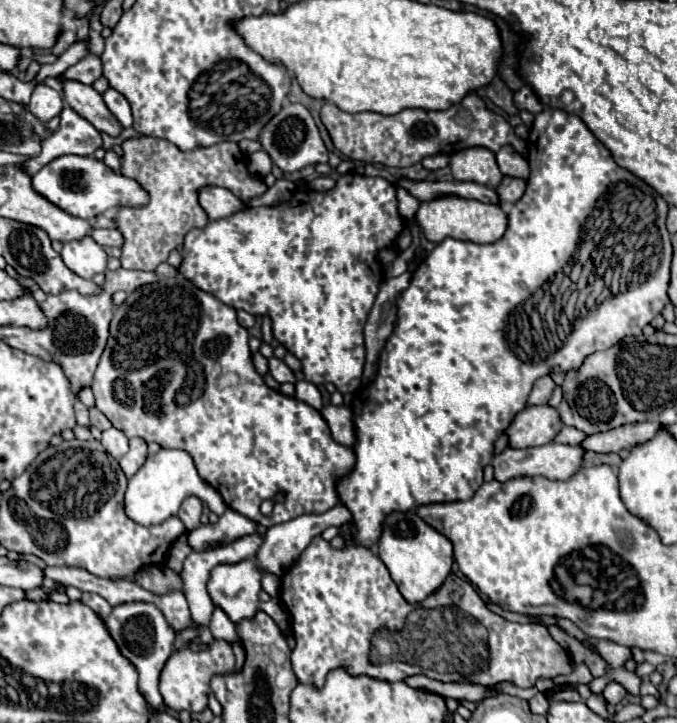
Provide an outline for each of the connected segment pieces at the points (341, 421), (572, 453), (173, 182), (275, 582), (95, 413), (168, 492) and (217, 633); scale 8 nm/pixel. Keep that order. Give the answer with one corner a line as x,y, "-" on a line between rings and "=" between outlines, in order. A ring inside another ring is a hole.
327,405
321,409
321,415
327,417
327,425
331,429
331,435
337,443
345,443
353,447
355,431
353,431
353,417
351,409
345,405
=
547,443
541,447
529,447
529,449
511,449
507,447
503,453
499,453
493,459
493,469
495,469
495,479
499,483
505,483
513,477
533,477
533,475
543,475
547,479
557,479
557,481
567,481
571,475
575,475
585,461
585,449
579,445
559,445
559,443
=
141,137
129,139
123,143
123,159
121,159
121,173
133,177
143,185
149,193
151,201
147,207
121,207
117,213
119,231
125,237
121,265
125,269
139,269
139,271
155,271
159,263
167,261
169,253
183,245
183,237
187,231
195,227
207,225
207,213
199,207
195,191
203,185
219,185
227,187
239,199
259,197
267,191
263,179
253,179
247,171
247,159
237,143
225,141
211,147
197,147
193,151
181,151
177,145
155,139
155,137
=
263,575
263,579
261,579
263,591
267,591
271,597
279,597
279,583
281,583
281,579
275,575
=
91,407
89,413
91,413
91,425
95,425
97,429
103,431
103,429
109,429
111,427
111,423
107,421
107,417
97,407
=
161,449
157,455
147,457
143,467
129,479
129,485
125,491
125,513
135,523
159,525
165,519
177,515
181,501
189,495
197,495
199,499
203,499
215,515
223,515
227,509
221,495
217,495
217,491
213,491
213,487
209,487
209,483
205,483
197,475
197,469
193,467
193,459
189,459
185,451
=
219,607
213,611
213,619
211,619
209,629
211,629
211,633
213,633
215,639
223,639
223,641
229,641
231,643
233,653
235,653
235,659
237,659
237,669
241,671
243,661
245,661
245,649
241,645
241,639
237,635
235,625
229,621
227,615
223,615
223,611

